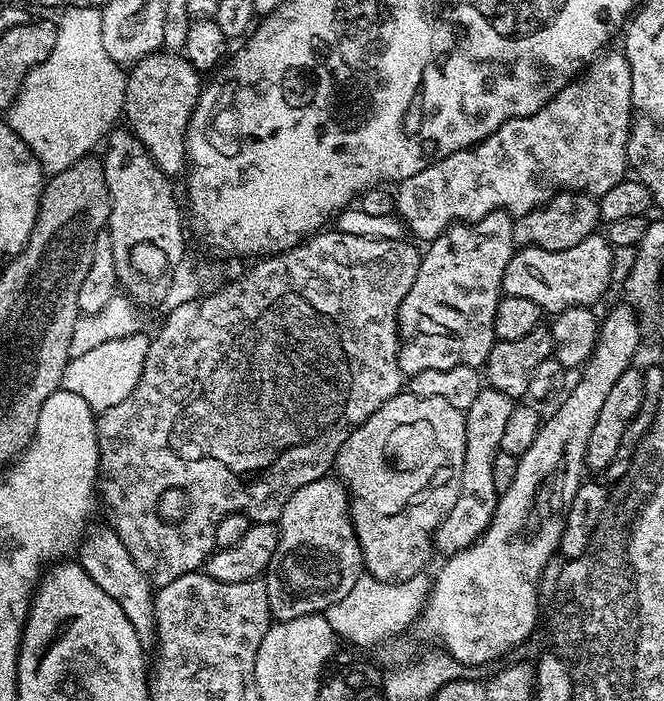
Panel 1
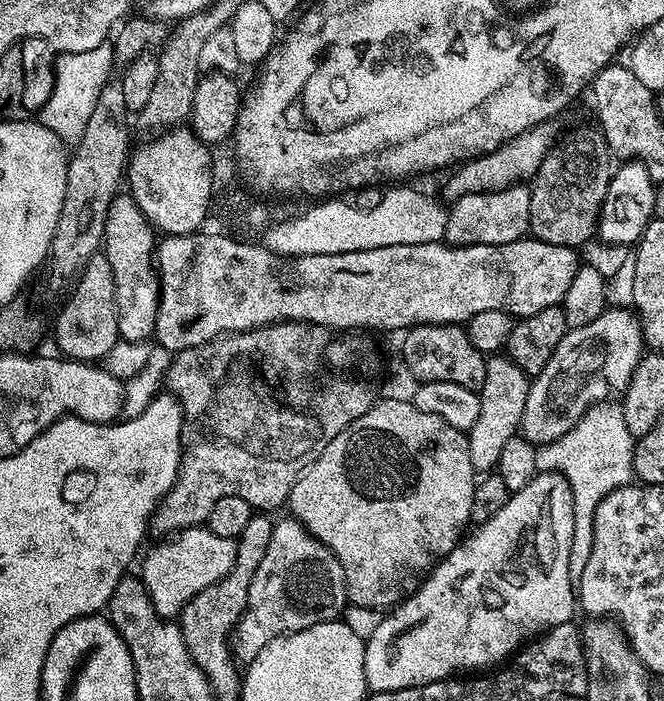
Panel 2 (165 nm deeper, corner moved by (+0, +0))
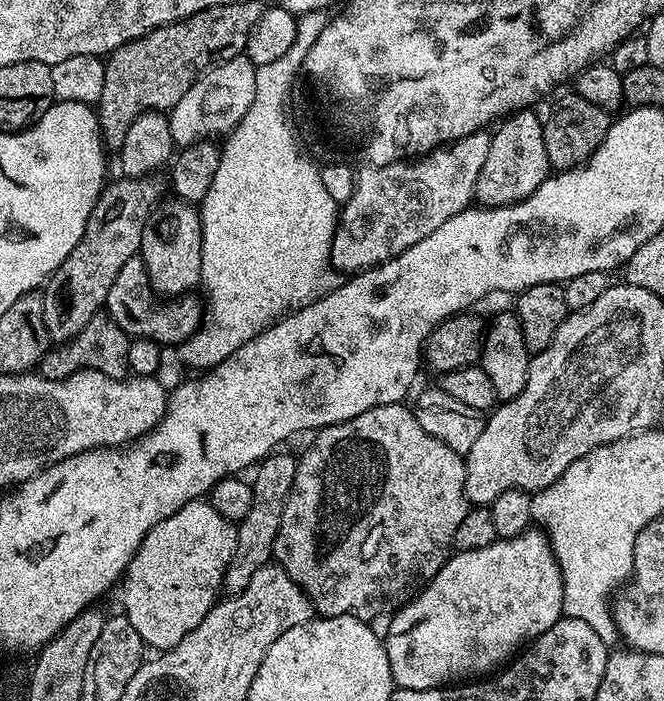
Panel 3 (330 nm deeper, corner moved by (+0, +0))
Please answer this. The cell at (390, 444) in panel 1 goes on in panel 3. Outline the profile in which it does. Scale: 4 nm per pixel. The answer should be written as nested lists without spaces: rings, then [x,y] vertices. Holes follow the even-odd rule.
[[[407,403],[387,404],[386,406],[374,406],[370,410],[366,410],[362,414],[358,414],[358,418],[350,418],[341,424],[332,424],[329,428],[321,428],[315,433],[316,436],[312,440],[312,445],[304,452],[304,457],[301,455],[296,462],[296,473],[294,474],[294,482],[290,494],[284,503],[282,510],[282,526],[278,526],[278,538],[274,538],[274,546],[272,554],[275,563],[280,565],[282,570],[286,570],[286,574],[290,574],[290,578],[294,578],[294,582],[303,590],[308,599],[311,600],[312,606],[317,617],[322,616],[353,616],[365,622],[371,622],[374,617],[383,612],[391,613],[397,606],[403,605],[405,602],[412,599],[421,588],[425,588],[431,580],[438,574],[438,570],[442,570],[442,566],[448,560],[450,549],[452,548],[452,539],[454,538],[454,530],[458,530],[458,526],[462,523],[462,518],[466,518],[470,507],[466,490],[466,460],[463,455],[454,450],[450,450],[450,446],[446,446],[446,442],[438,442],[438,438],[434,438],[430,434],[426,434],[426,430],[422,430],[422,426],[418,426],[418,418],[415,411],[411,407],[407,408]]]

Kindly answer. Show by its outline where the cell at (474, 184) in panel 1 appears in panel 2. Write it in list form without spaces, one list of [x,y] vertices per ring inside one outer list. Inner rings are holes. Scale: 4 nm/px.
[[[555,119],[543,120],[541,124],[535,124],[530,130],[506,141],[501,148],[495,148],[487,156],[475,156],[473,160],[459,165],[451,173],[453,176],[444,184],[445,201],[451,202],[466,194],[493,192],[494,190],[509,188],[512,184],[531,181],[538,170],[538,166],[542,166],[546,154],[558,139],[556,123]]]

